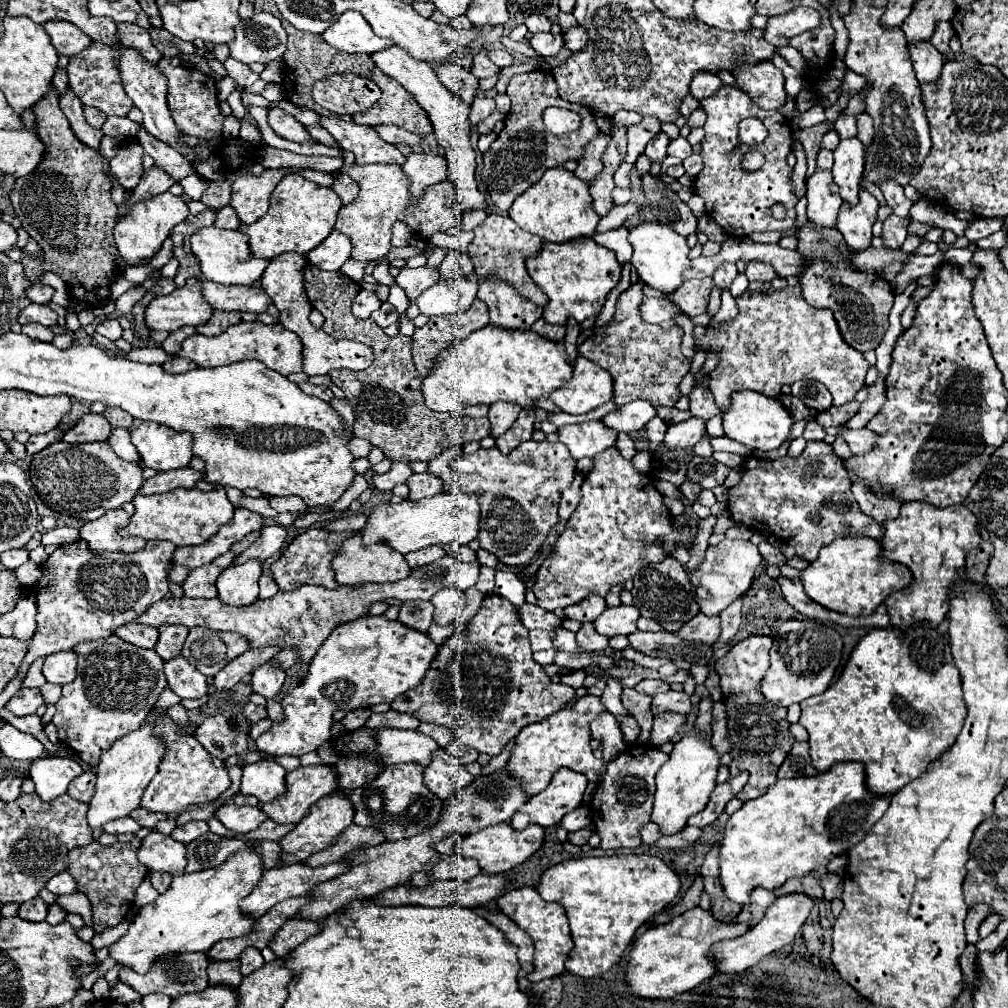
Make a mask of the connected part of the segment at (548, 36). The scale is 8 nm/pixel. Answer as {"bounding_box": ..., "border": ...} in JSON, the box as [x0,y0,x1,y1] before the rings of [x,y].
{"bounding_box":[531,32,563,58],"border":[[[551,32],[535,34],[531,38],[531,46],[533,46],[533,50],[539,56],[551,58],[551,56],[555,56],[563,48],[563,34],[551,34]]]}

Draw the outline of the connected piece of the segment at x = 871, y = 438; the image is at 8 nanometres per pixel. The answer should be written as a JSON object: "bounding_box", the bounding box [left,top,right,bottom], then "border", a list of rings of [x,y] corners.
{"bounding_box":[839,428,879,454],"border":[[[845,428],[845,430],[841,430],[839,436],[845,438],[845,442],[849,444],[853,454],[867,454],[867,452],[871,452],[875,448],[877,440],[879,440],[879,434],[869,430],[869,428],[861,428],[861,430]]]}

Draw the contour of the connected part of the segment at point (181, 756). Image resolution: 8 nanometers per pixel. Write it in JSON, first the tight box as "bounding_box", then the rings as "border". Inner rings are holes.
{"bounding_box":[141,714,231,814],"border":[[[167,714],[159,716],[153,732],[157,734],[157,738],[165,742],[165,752],[163,752],[157,774],[147,784],[141,796],[141,808],[149,812],[163,812],[163,814],[183,812],[189,806],[199,806],[199,804],[217,800],[219,794],[223,794],[231,786],[231,778],[227,774],[225,762],[221,758],[211,756],[201,746],[201,742],[195,738],[195,730],[197,730],[197,724],[193,722],[179,726]]]}

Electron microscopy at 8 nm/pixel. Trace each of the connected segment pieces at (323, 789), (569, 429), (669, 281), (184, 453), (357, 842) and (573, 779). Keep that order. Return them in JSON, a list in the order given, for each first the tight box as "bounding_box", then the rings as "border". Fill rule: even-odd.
[{"bounding_box":[263,766,339,824],"border":[[[299,766],[293,772],[287,772],[287,792],[275,802],[263,804],[263,812],[275,822],[297,824],[301,822],[311,808],[327,794],[339,786],[339,774],[333,766]]]},{"bounding_box":[557,420,617,460],"border":[[[601,420],[563,426],[559,428],[557,434],[559,434],[559,442],[563,442],[569,448],[575,460],[585,458],[585,456],[591,458],[597,452],[603,452],[605,448],[613,446],[617,440],[617,432],[601,424]]]},{"bounding_box":[629,222,691,294],"border":[[[647,222],[647,224],[639,224],[633,226],[629,230],[629,242],[633,246],[633,266],[639,272],[639,278],[655,288],[661,290],[663,294],[673,294],[681,284],[683,284],[683,274],[691,268],[691,260],[689,260],[689,246],[687,240],[683,236],[679,236],[673,228],[657,224],[657,222]]]},{"bounding_box":[129,420,193,472],"border":[[[133,420],[129,432],[147,468],[157,472],[177,470],[189,466],[193,458],[189,434],[179,434],[169,426],[143,420]]]},{"bounding_box":[305,824,385,866],"border":[[[351,824],[339,838],[335,844],[331,844],[329,848],[309,856],[305,860],[305,864],[309,866],[323,866],[323,864],[331,864],[331,862],[341,862],[345,856],[349,856],[351,850],[361,848],[363,844],[381,844],[385,840],[385,834],[377,828],[363,828],[357,824]]]},{"bounding_box":[511,768,589,830],"border":[[[561,768],[543,792],[531,796],[517,810],[517,816],[513,816],[511,826],[515,830],[525,830],[529,824],[541,824],[545,828],[559,824],[565,814],[581,806],[587,782],[589,780],[583,774],[577,774],[569,768]]]}]

